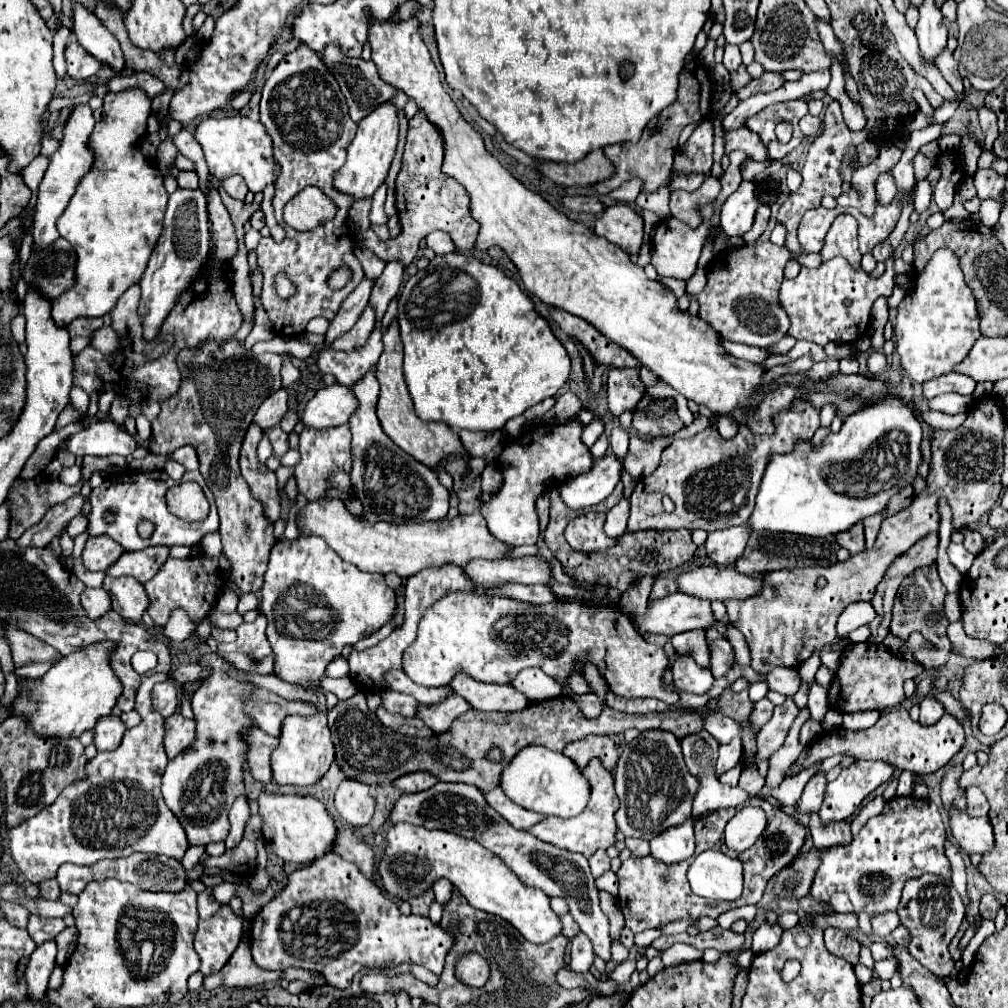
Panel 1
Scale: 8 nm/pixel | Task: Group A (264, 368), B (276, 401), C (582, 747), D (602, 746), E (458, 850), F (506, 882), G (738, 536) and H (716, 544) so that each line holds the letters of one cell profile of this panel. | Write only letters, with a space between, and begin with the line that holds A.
A
B
C D
E F
G H

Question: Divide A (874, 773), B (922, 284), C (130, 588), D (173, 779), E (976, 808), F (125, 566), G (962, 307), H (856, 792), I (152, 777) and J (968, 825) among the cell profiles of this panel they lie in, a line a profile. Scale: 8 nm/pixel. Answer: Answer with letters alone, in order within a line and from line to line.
A H
B G
C
D
E
F
I
J

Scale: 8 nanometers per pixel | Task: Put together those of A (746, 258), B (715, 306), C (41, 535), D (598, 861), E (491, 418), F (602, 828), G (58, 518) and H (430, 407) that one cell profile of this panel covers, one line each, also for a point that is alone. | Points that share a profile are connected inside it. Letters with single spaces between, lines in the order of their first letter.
A B
C G
D
E H
F

